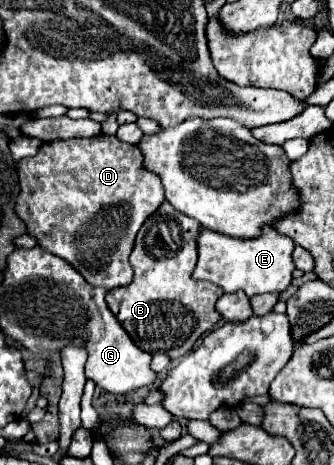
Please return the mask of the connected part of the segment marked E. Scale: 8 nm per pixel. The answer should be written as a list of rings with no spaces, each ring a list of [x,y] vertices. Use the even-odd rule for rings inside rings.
[[[264,226],[258,238],[232,238],[208,228],[200,228],[198,238],[198,264],[194,270],[196,280],[208,280],[224,288],[224,292],[244,290],[248,298],[266,292],[284,292],[292,280],[292,250],[294,242],[278,234],[272,226]]]

